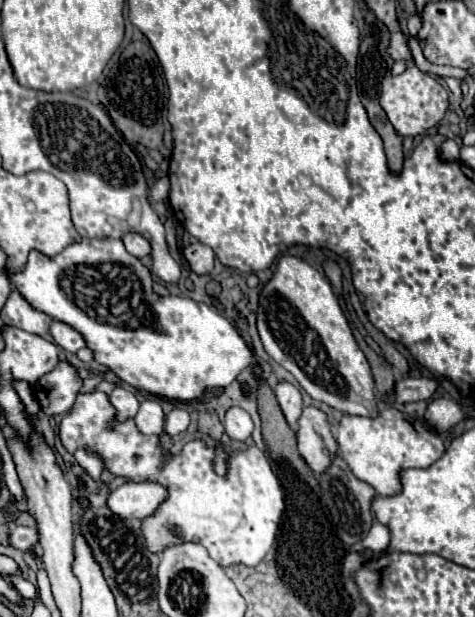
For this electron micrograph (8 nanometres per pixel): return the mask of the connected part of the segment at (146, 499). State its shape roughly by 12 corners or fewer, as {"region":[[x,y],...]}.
{"region":[[123,483],[107,497],[121,519],[151,515],[167,489],[159,483]]}

